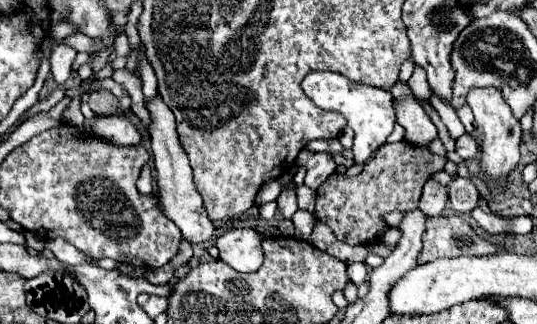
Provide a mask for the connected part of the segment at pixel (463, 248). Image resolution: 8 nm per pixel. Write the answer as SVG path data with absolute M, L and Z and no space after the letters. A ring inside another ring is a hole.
M436 217L430 219L424 231L422 251L418 263L428 263L434 259L452 259L462 255L496 255L506 249L482 239L462 217Z

